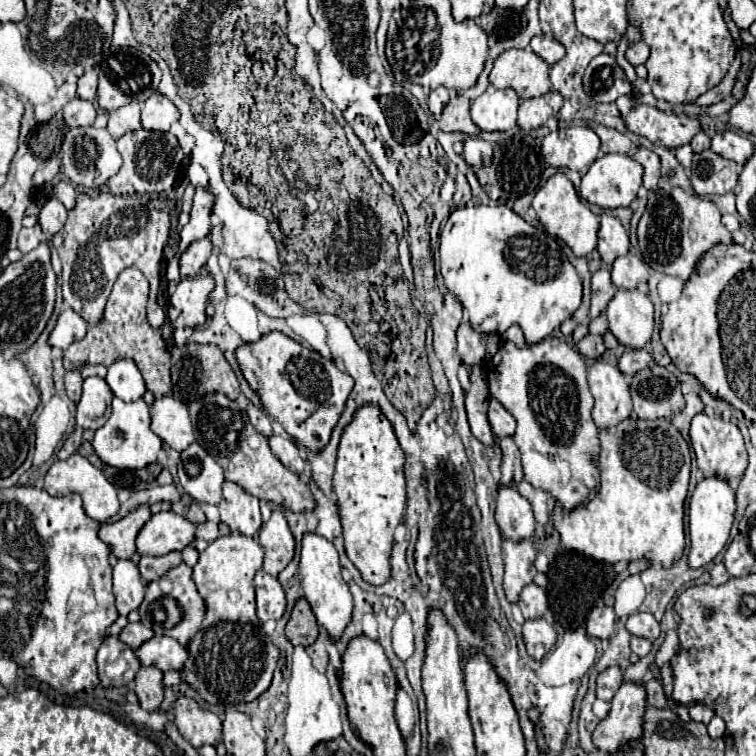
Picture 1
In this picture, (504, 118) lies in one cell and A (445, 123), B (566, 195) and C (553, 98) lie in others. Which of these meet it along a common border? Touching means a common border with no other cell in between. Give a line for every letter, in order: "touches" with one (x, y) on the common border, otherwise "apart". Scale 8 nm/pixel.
A: touches (471, 118)
B: apart
C: touches (517, 114)

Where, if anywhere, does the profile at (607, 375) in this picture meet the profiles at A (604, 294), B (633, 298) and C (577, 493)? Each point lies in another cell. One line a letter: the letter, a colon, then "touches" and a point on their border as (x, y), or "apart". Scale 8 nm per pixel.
A: apart
B: apart
C: touches (592, 397)

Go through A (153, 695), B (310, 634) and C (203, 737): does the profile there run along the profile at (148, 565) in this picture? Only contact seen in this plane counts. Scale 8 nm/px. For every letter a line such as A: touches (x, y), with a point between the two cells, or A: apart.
A: apart
B: apart
C: apart

